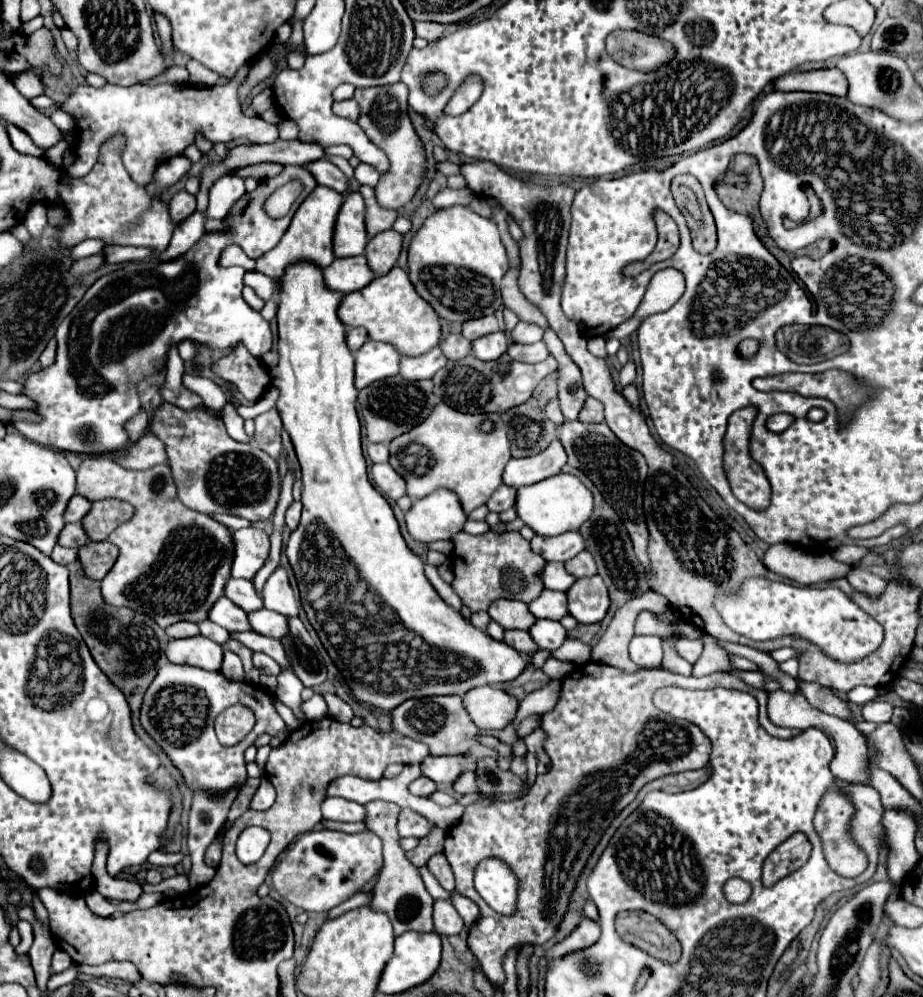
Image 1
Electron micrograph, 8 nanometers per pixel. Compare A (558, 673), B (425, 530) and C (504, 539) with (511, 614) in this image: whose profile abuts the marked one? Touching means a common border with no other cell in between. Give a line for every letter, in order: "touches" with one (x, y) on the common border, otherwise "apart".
A: apart
B: apart
C: touches (507, 598)

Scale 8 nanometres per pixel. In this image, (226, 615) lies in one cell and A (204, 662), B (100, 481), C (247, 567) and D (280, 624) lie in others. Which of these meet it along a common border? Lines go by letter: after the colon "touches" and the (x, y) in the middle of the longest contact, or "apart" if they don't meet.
A: apart
B: touches (211, 606)
C: apart
D: touches (249, 622)

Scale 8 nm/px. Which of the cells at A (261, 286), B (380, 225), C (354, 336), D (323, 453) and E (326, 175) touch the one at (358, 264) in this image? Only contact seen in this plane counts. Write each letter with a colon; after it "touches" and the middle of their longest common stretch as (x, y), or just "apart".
A: apart
B: apart
C: apart
D: touches (327, 286)
E: apart

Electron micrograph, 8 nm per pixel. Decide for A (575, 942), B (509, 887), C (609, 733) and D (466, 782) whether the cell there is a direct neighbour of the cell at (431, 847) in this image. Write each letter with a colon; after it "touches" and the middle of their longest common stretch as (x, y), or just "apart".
A: apart
B: apart
C: touches (444, 840)
D: apart

